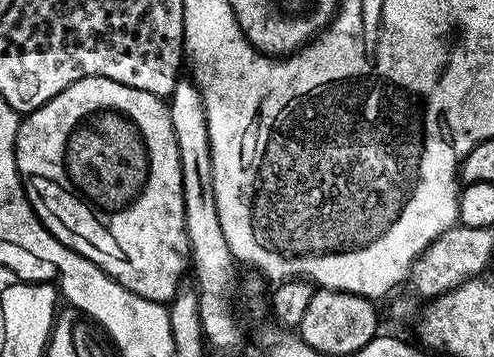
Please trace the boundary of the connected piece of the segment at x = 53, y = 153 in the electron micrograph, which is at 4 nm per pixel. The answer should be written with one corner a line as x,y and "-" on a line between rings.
84,77
68,89
56,93
52,101
40,105
40,109
30,112
19,122
16,133
16,165
22,177
22,186
38,220
47,227
55,237
66,246
67,251
80,253
110,278
115,279
122,287
127,287
134,295
150,299
153,303
169,304
178,294
182,274
187,274
191,266
190,242
186,232
184,217
184,193
182,192
182,170
180,169
180,153
176,145
176,133
172,129
170,108
159,96
144,93
144,89
132,89
128,85
120,85
120,81
112,81
104,77

